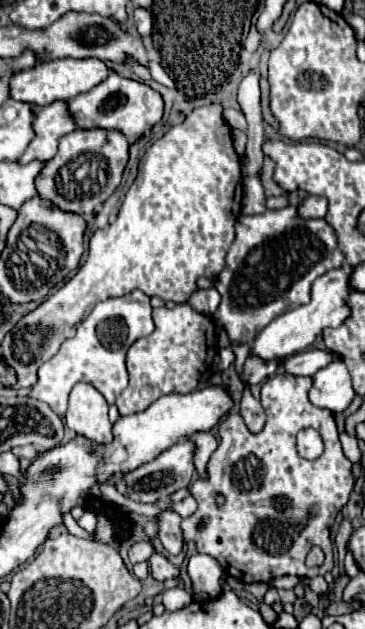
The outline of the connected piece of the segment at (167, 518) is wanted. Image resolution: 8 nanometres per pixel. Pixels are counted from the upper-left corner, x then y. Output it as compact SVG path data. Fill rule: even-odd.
M163 511L159 515L159 539L169 555L179 555L183 549L183 533L181 533L181 517L173 511Z

